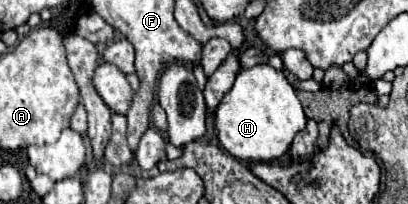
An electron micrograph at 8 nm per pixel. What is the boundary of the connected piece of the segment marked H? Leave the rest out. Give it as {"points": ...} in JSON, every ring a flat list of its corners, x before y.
{"points":[[267,64,241,70,215,114,215,130,223,148,231,156,247,162,273,162,283,158,291,148,295,134,305,130,305,126,307,116,295,94,295,88,279,70]]}

